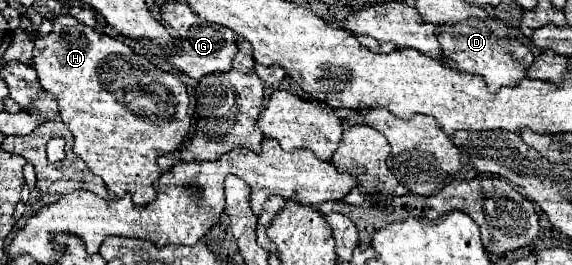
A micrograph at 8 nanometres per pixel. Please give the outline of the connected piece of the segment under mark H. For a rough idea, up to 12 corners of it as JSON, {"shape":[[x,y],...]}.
{"shape":[[57,16],[33,44],[73,152],[111,194],[155,200],[191,134],[163,48]]}

